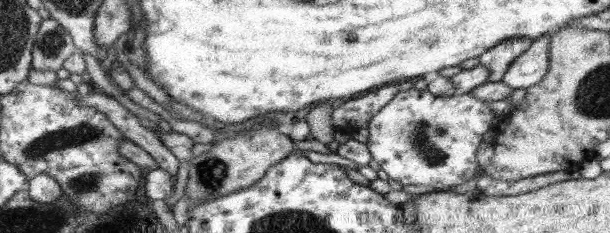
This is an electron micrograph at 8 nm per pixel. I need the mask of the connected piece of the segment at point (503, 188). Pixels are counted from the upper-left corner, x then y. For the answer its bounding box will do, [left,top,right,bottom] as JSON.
[477,171,573,196]

